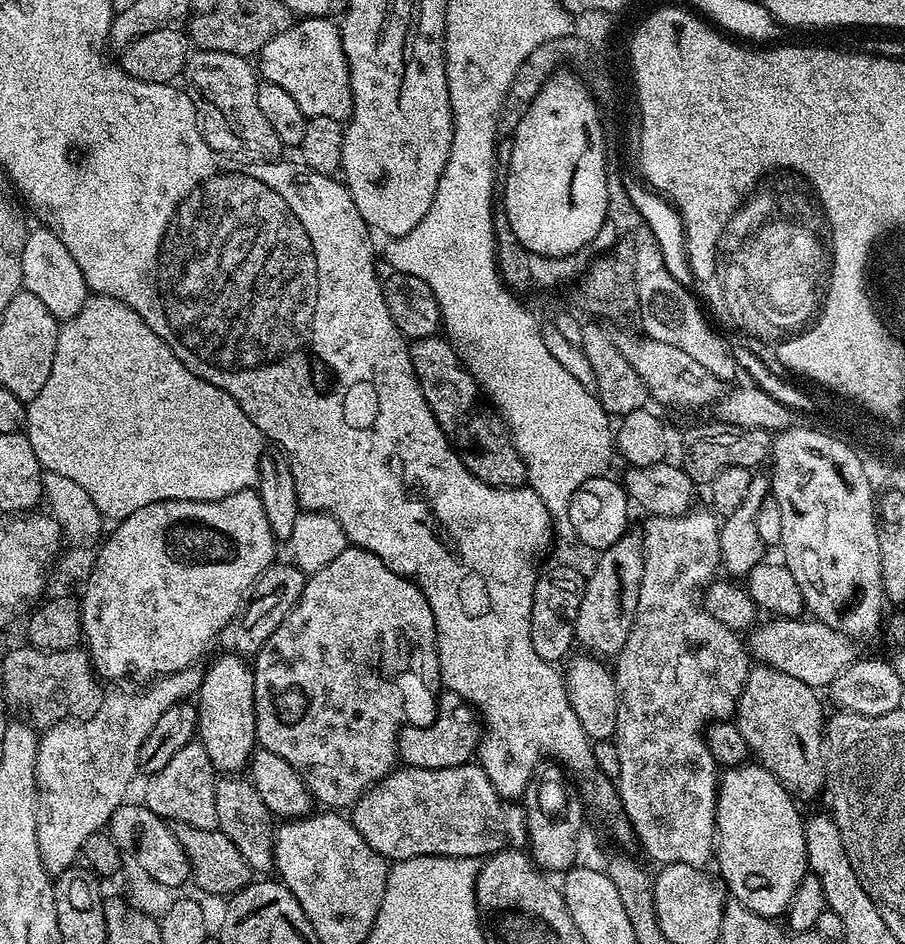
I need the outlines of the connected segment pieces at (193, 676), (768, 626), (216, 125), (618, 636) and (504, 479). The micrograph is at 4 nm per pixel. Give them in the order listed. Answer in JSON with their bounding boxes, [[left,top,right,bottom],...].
[[36,667,204,878],[746,618,858,690],[186,50,282,164],[575,531,644,658],[408,335,525,488]]

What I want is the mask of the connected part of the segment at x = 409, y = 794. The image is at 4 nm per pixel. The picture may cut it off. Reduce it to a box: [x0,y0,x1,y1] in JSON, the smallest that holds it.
[350,762,528,862]

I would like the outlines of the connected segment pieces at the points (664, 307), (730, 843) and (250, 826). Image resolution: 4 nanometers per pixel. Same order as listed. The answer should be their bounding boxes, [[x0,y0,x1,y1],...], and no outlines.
[[547,182,738,382],[714,762,809,918],[214,774,276,873]]

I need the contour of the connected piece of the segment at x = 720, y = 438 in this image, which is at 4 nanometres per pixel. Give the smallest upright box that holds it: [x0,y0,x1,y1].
[684,422,773,486]

